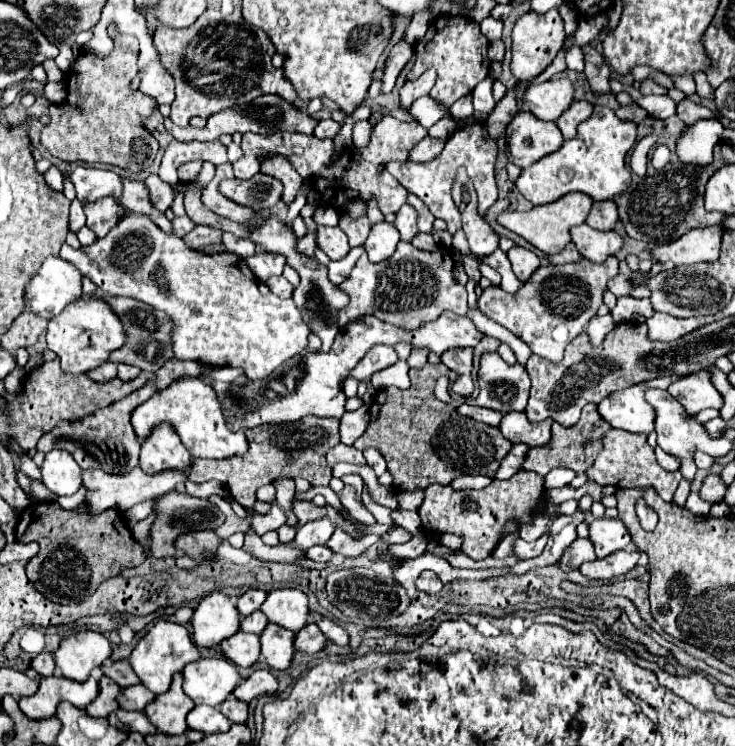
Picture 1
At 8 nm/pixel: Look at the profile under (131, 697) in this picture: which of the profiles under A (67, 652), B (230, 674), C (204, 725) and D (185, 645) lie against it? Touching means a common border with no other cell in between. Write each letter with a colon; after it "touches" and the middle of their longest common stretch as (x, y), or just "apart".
A: apart
B: apart
C: apart
D: touches (148, 689)

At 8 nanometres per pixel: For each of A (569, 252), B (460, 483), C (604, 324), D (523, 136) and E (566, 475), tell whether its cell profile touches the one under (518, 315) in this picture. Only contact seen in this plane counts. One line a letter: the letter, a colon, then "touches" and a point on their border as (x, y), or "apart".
A: touches (565, 262)
B: apart
C: touches (589, 322)
D: apart
E: apart

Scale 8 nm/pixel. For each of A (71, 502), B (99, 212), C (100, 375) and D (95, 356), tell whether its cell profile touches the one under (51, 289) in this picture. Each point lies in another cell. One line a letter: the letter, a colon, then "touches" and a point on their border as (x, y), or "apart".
A: apart
B: apart
C: apart
D: touches (65, 306)

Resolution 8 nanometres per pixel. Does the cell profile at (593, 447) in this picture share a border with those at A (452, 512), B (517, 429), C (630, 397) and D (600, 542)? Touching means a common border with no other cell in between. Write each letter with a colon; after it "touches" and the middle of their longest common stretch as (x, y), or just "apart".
A: touches (534, 472)
B: touches (548, 441)
C: touches (602, 417)
D: apart

